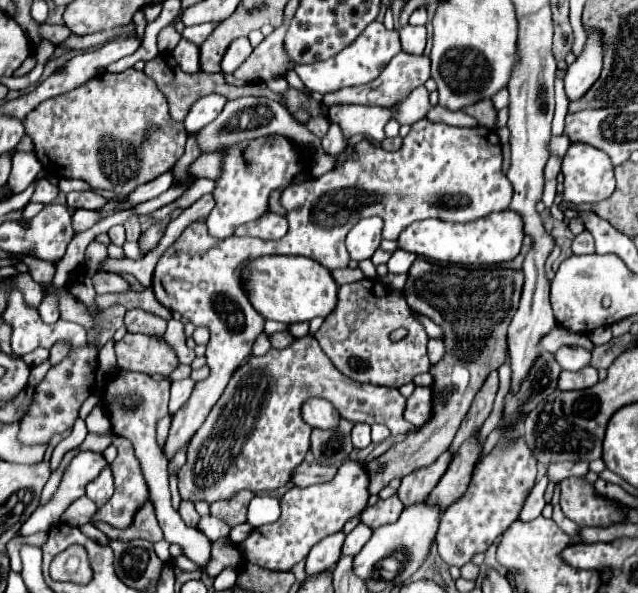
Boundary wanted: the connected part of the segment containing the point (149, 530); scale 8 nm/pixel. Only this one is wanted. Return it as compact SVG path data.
M147 502L147 506L143 506L143 510L139 510L139 516L135 518L135 522L131 524L131 528L127 530L115 530L111 524L107 522L95 522L95 528L99 528L101 532L105 532L111 540L161 540L163 532L159 530L159 522L155 518L155 510L153 504Z

